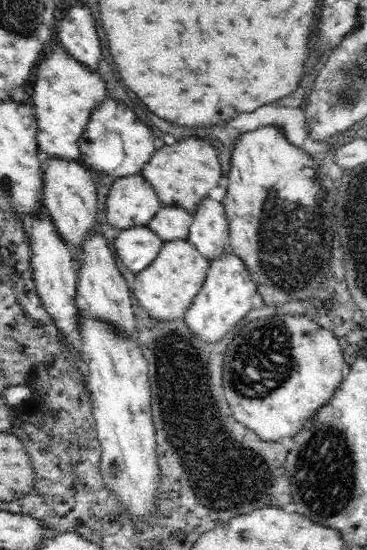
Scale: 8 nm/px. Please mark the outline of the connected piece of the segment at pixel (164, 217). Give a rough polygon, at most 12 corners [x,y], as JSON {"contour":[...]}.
{"contour":[[162,205],[148,222],[164,241],[188,238],[193,215]]}

